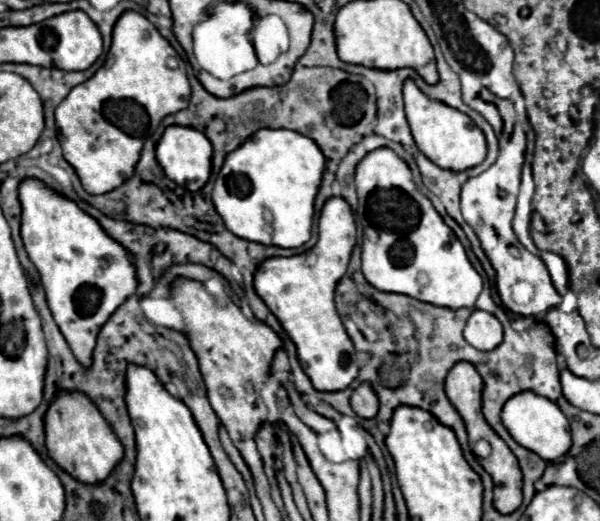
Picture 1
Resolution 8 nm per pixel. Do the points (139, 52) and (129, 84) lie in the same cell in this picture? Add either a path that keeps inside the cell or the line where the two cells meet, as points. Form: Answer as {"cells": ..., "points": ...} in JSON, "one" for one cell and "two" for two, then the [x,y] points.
{"cells":"one","points":[[141,70]]}

